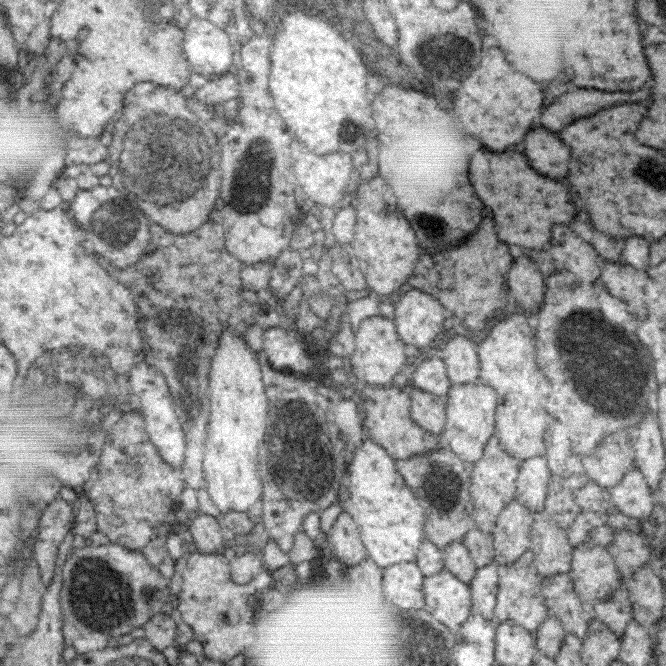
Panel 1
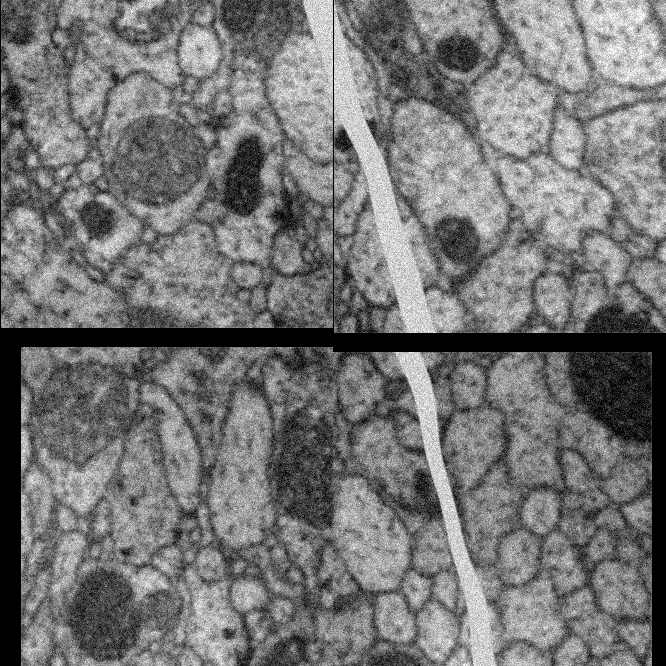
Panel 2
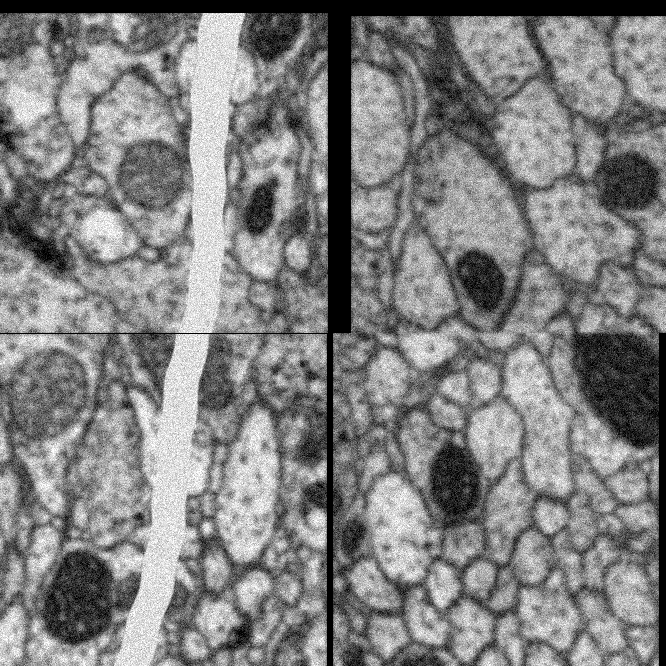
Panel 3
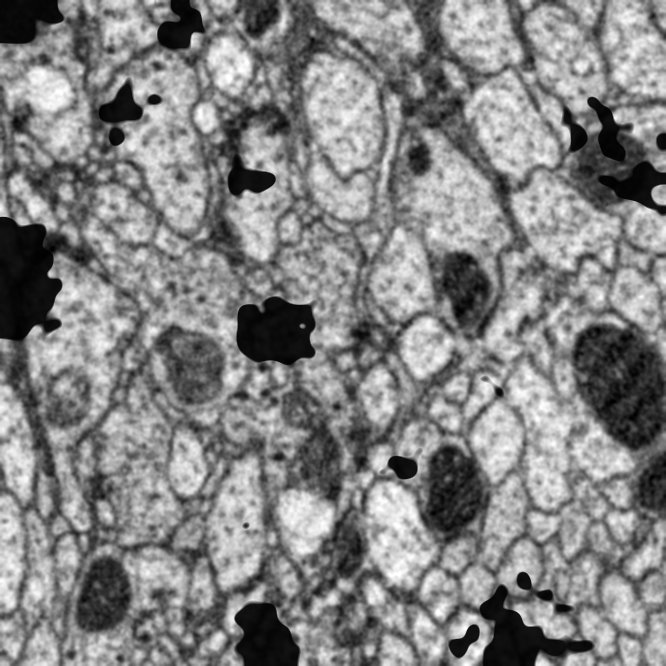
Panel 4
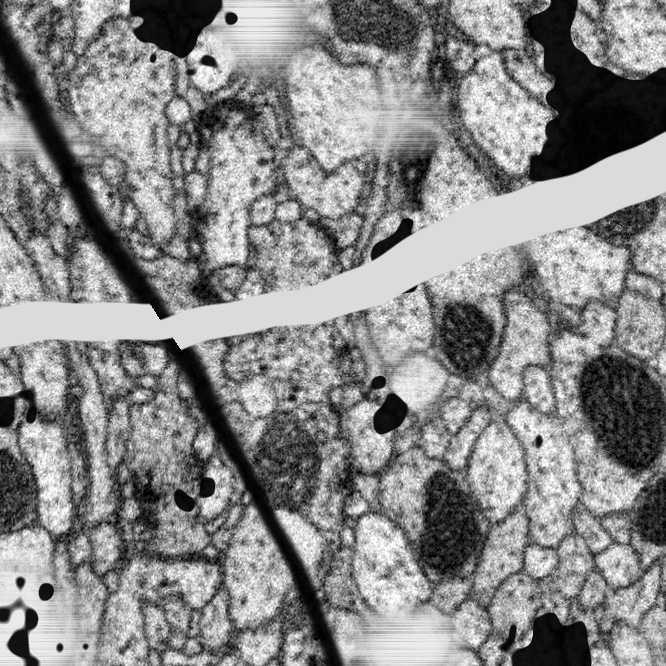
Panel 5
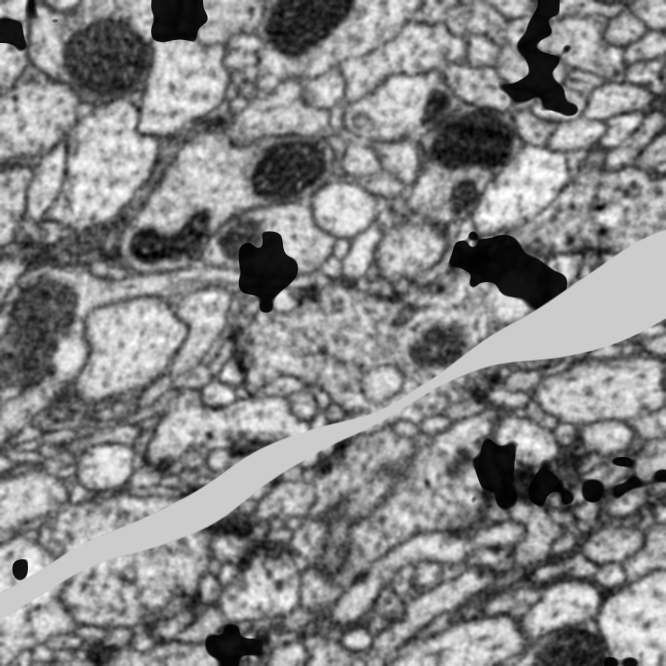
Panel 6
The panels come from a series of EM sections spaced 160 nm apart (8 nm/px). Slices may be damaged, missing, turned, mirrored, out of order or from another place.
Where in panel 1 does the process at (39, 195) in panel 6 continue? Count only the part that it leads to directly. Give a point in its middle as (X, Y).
(545, 152)

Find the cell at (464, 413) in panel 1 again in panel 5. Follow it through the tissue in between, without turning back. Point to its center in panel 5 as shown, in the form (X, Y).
(498, 473)

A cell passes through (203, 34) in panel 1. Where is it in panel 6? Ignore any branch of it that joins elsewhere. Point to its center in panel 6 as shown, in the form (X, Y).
(107, 465)

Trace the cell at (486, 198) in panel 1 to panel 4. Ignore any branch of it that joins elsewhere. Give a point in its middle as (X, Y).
(556, 220)

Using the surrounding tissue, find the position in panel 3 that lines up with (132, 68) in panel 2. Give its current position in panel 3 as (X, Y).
(122, 81)

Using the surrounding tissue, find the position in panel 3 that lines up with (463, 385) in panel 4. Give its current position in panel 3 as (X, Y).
(469, 387)

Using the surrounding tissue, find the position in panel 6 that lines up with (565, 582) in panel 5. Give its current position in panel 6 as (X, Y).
(486, 28)

